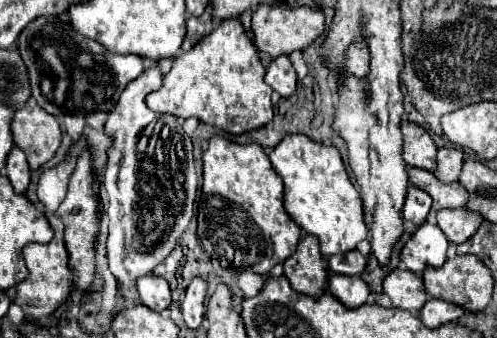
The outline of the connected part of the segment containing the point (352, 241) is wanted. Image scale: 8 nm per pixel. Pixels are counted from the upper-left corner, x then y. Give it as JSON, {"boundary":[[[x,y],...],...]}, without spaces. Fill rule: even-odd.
{"boundary":[[[287,134],[271,150],[269,158],[275,172],[285,182],[283,206],[287,214],[299,228],[319,238],[323,256],[351,252],[367,238],[361,196],[351,184],[337,148],[317,144],[303,134]]]}

